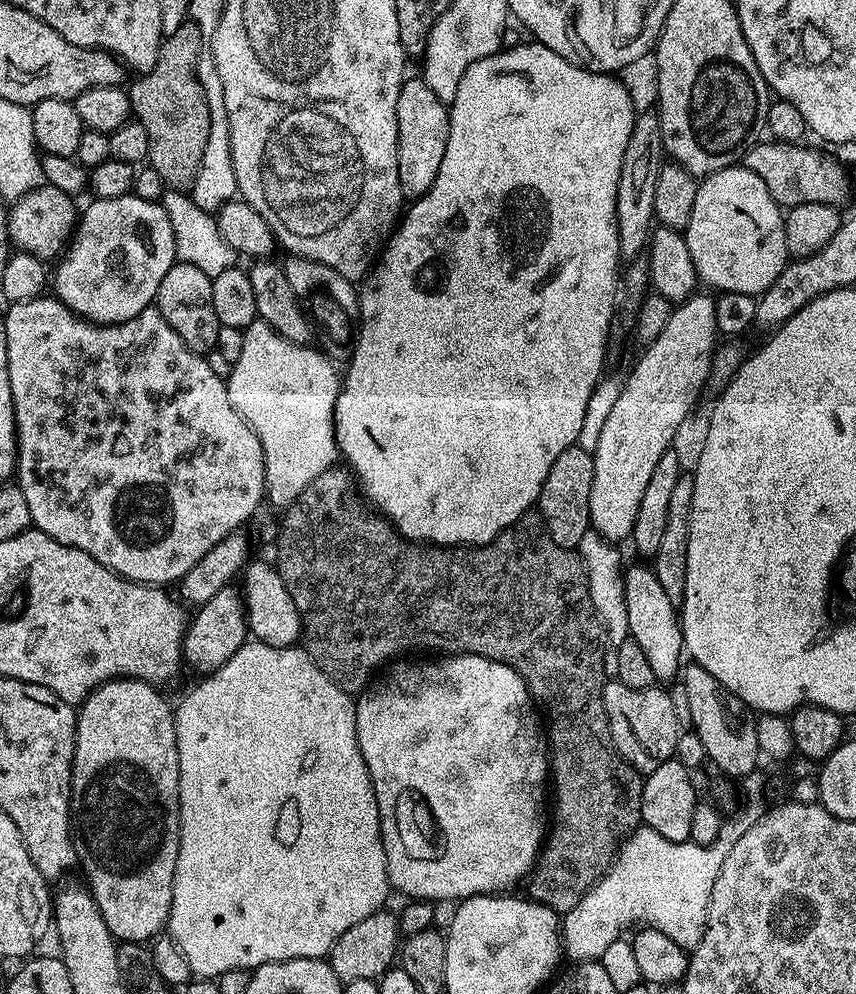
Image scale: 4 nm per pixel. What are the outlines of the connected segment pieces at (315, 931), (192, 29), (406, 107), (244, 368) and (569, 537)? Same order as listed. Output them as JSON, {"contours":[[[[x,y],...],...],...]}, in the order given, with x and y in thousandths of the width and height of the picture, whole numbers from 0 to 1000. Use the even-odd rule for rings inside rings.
{"contours":[[[[287,646],[287,647],[286,647],[286,648],[285,648],[285,649],[284,649],[284,650],[282,650],[282,652],[280,652],[280,653],[279,653],[279,654],[278,654],[278,658],[273,658],[273,662],[269,662],[269,666],[264,666],[264,667],[263,667],[263,668],[262,668],[262,669],[259,669],[259,670],[258,670],[258,671],[257,671],[257,673],[255,673],[255,674],[254,674],[254,676],[245,676],[245,677],[242,677],[242,679],[239,679],[239,680],[238,680],[238,681],[237,681],[237,683],[235,683],[235,684],[238,684],[238,685],[236,685],[236,686],[235,686],[235,688],[234,688],[234,689],[231,689],[231,690],[230,690],[230,692],[224,692],[224,693],[222,693],[222,694],[221,694],[221,696],[220,696],[220,697],[217,697],[217,698],[216,698],[216,700],[215,700],[215,705],[213,705],[213,706],[211,706],[211,708],[210,708],[210,709],[209,709],[209,708],[208,708],[208,707],[207,707],[207,708],[206,708],[206,709],[204,709],[204,712],[203,712],[203,719],[204,719],[204,721],[206,721],[206,745],[207,745],[207,746],[208,746],[208,775],[209,775],[209,776],[210,776],[210,850],[209,850],[209,851],[208,851],[208,867],[207,867],[207,868],[206,868],[206,870],[204,870],[204,871],[203,871],[203,891],[202,891],[202,892],[201,892],[201,921],[200,921],[200,922],[197,922],[197,924],[196,924],[196,934],[197,934],[197,935],[199,935],[199,941],[200,941],[200,943],[201,943],[201,945],[202,945],[202,946],[204,946],[204,948],[206,948],[206,953],[207,953],[207,954],[209,954],[209,955],[210,955],[210,959],[213,959],[213,961],[215,961],[215,963],[216,963],[216,964],[217,964],[217,968],[218,968],[218,969],[220,969],[220,977],[221,977],[221,979],[223,979],[223,981],[224,981],[224,982],[225,982],[225,983],[229,983],[229,984],[251,984],[251,983],[255,983],[255,982],[258,982],[258,981],[259,981],[259,980],[264,980],[264,976],[278,976],[278,975],[279,975],[279,974],[287,974],[287,975],[291,975],[291,976],[298,976],[298,975],[300,975],[300,974],[305,974],[305,972],[306,972],[306,971],[307,971],[307,970],[314,970],[314,969],[315,969],[315,968],[325,968],[325,967],[326,967],[326,966],[342,966],[342,965],[343,965],[343,964],[379,964],[379,963],[382,963],[382,961],[383,961],[383,959],[384,959],[384,958],[387,958],[387,957],[388,957],[388,953],[389,953],[389,952],[390,952],[390,948],[395,948],[395,944],[400,944],[400,940],[404,940],[404,936],[409,936],[409,932],[414,932],[414,928],[423,928],[423,924],[432,924],[432,920],[437,920],[437,919],[438,919],[438,918],[442,918],[442,916],[445,916],[445,914],[447,914],[447,913],[449,913],[449,912],[450,912],[450,910],[452,910],[452,909],[449,909],[449,908],[451,908],[451,907],[452,907],[452,905],[453,905],[453,897],[454,897],[454,898],[456,898],[456,890],[454,890],[454,888],[453,888],[453,876],[452,876],[452,875],[451,875],[451,861],[450,861],[450,859],[449,859],[449,852],[447,852],[447,851],[446,851],[446,839],[445,839],[445,838],[444,838],[444,821],[443,821],[443,819],[442,819],[442,818],[440,818],[440,817],[439,817],[439,816],[440,816],[440,815],[442,815],[442,807],[440,807],[440,806],[439,806],[439,804],[438,804],[438,803],[437,803],[437,791],[436,791],[436,790],[435,790],[435,788],[433,788],[433,787],[432,787],[432,779],[431,779],[431,778],[430,778],[430,776],[429,776],[429,775],[428,775],[428,767],[426,767],[426,766],[425,766],[425,764],[424,764],[424,763],[423,763],[423,755],[422,755],[422,754],[421,754],[421,752],[419,752],[419,751],[418,751],[418,738],[417,738],[417,737],[416,737],[416,709],[415,709],[415,707],[414,707],[414,704],[412,704],[412,701],[411,701],[411,700],[410,700],[410,699],[408,699],[408,697],[404,697],[404,696],[401,696],[401,694],[398,694],[398,693],[397,693],[397,692],[396,692],[396,690],[394,690],[394,689],[393,689],[393,687],[390,687],[390,685],[388,685],[388,683],[387,683],[387,682],[386,682],[386,681],[383,681],[383,679],[381,679],[381,678],[380,678],[380,677],[379,677],[379,676],[377,676],[377,675],[376,675],[376,673],[375,673],[375,672],[373,672],[373,671],[371,671],[371,670],[370,670],[370,669],[369,669],[369,667],[368,667],[368,666],[367,666],[367,665],[366,665],[366,664],[363,664],[363,663],[361,663],[361,662],[360,662],[360,661],[359,661],[359,660],[357,660],[357,656],[356,656],[356,653],[355,653],[355,652],[354,652],[354,651],[350,651],[350,650],[342,650],[342,651],[339,651],[339,652],[321,652],[321,651],[320,651],[320,650],[311,650],[311,649],[310,649],[310,648],[306,648],[306,647],[303,647],[303,646]]],[[[216,21],[203,34],[193,37],[186,48],[186,56],[178,69],[159,78],[159,82],[151,89],[154,114],[158,120],[166,123],[174,136],[175,151],[172,164],[180,169],[189,179],[193,188],[200,192],[221,192],[230,178],[231,169],[239,155],[241,142],[245,133],[244,107],[241,104],[241,95],[230,78],[230,62],[236,54],[238,37],[224,21]]],[[[493,78],[473,79],[465,95],[465,187],[473,202],[485,203],[499,195],[512,179],[516,159],[521,155],[521,143],[526,123],[523,122],[525,106],[518,105],[498,87]]],[[[300,320],[294,327],[285,331],[283,356],[278,359],[278,364],[271,366],[271,375],[264,381],[266,395],[269,396],[269,408],[273,408],[273,412],[278,412],[278,416],[286,425],[289,425],[292,429],[292,433],[297,433],[297,437],[306,449],[306,457],[308,458],[308,494],[311,496],[311,503],[312,506],[318,506],[325,513],[338,511],[338,509],[340,509],[348,501],[348,497],[353,497],[353,493],[357,493],[357,489],[362,489],[362,485],[367,485],[367,481],[371,481],[371,477],[376,477],[382,471],[389,470],[389,468],[394,466],[393,405],[395,404],[400,378],[396,373],[393,375],[393,372],[395,372],[394,367],[389,365],[373,349],[339,344],[324,336],[310,322]]],[[[668,447],[643,469],[643,477],[638,477],[638,485],[633,485],[629,514],[636,522],[638,533],[652,549],[673,553],[682,536],[689,532],[689,489],[694,489],[694,465],[692,456]]]]}

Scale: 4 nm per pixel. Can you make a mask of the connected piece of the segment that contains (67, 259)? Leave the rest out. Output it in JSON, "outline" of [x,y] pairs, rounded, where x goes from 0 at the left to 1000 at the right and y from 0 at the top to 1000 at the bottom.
{"outline":[[[157,196],[109,200],[103,210],[97,210],[91,224],[79,242],[65,270],[64,301],[71,302],[83,314],[89,314],[110,326],[141,326],[166,312],[179,309],[185,288],[194,280],[194,272],[206,267],[206,227],[190,204],[167,201]]]}

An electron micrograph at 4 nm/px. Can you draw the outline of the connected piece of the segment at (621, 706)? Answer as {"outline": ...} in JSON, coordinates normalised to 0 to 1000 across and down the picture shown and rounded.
{"outline":[[[711,683],[706,690],[706,713],[713,726],[715,748],[738,773],[749,779],[769,775],[773,767],[786,764],[791,760],[790,747],[794,744],[794,720],[790,717],[790,708],[775,696],[775,691],[742,692],[731,690],[725,684]]]}

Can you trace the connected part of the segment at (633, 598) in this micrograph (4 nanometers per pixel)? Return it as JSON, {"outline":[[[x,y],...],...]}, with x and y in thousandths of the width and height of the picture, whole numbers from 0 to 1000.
{"outline":[[[743,567],[738,572],[736,570],[729,575],[730,586],[730,606],[731,606],[731,622],[734,623],[732,639],[741,646],[745,646],[745,650],[750,650],[751,657],[755,658],[755,666],[759,666],[759,674],[764,674],[768,685],[791,683],[792,677],[797,672],[797,663],[800,659],[799,639],[794,633],[794,622],[792,619],[791,609],[783,606],[783,602],[778,599],[778,594],[773,594],[772,587],[769,586],[765,574],[761,570],[751,571],[750,568]]]}

